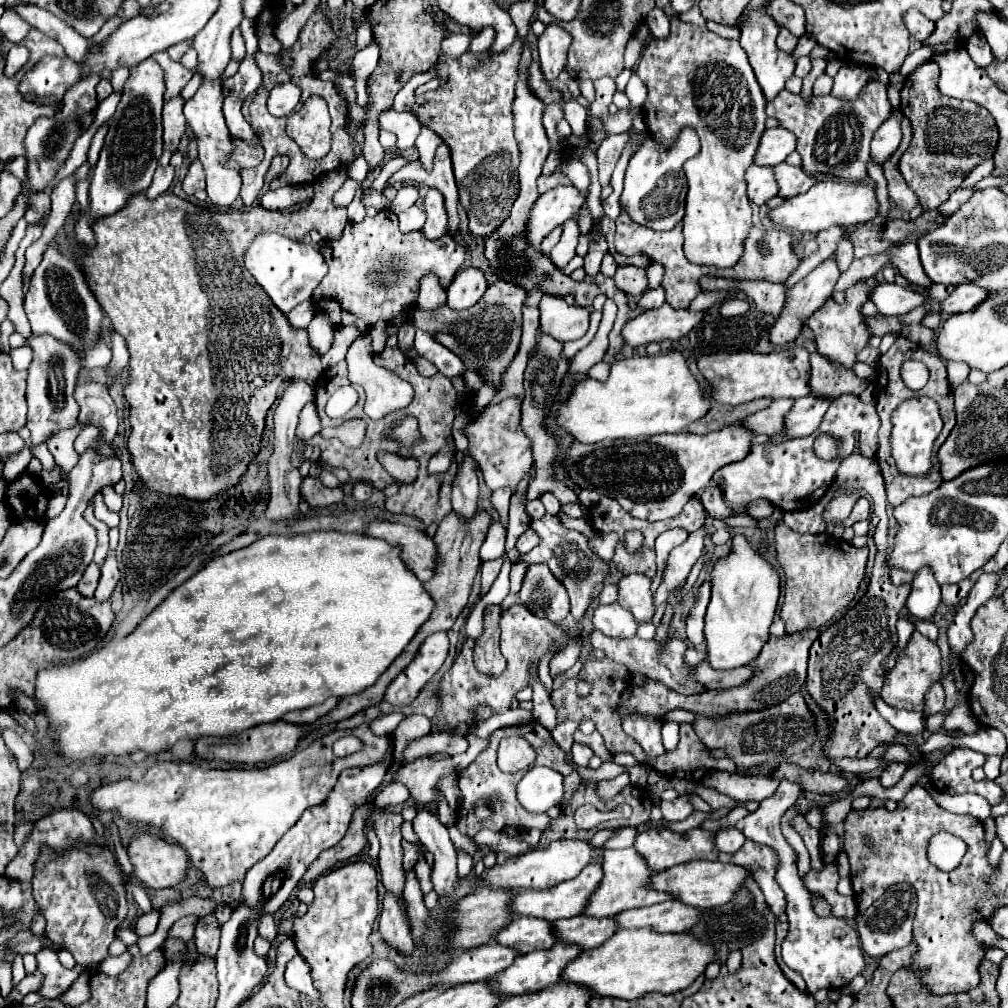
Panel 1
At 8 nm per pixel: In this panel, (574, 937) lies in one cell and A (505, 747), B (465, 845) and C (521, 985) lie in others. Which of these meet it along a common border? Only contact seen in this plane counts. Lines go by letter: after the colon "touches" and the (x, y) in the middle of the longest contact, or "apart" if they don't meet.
A: apart
B: apart
C: touches (571, 944)

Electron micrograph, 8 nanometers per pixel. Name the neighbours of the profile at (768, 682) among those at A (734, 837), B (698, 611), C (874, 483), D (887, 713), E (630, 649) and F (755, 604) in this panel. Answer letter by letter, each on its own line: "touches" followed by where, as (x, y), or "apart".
A: apart
B: apart
C: touches (808, 656)
D: apart
E: touches (678, 692)
F: touches (760, 651)

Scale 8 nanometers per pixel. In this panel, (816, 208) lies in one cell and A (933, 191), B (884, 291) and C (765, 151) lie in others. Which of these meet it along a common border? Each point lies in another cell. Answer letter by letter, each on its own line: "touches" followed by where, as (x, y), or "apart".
A: apart
B: apart
C: apart

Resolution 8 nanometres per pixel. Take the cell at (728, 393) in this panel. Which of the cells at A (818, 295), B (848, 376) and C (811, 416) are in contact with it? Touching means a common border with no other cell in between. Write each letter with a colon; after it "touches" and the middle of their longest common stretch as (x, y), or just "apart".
A: touches (787, 344)
B: touches (809, 374)
C: touches (802, 397)

